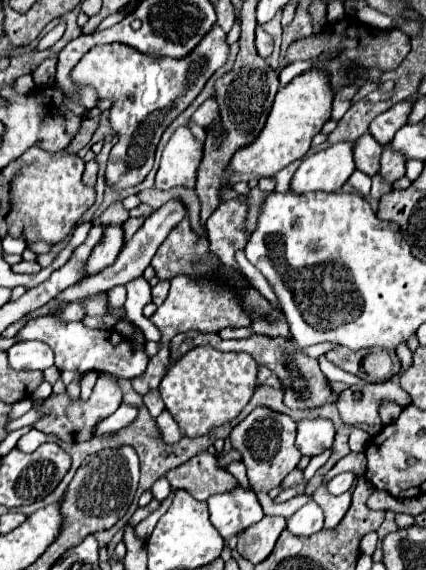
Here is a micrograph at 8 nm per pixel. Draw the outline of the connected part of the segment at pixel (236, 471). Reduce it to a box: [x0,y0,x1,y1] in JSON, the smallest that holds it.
[228,462,252,490]

